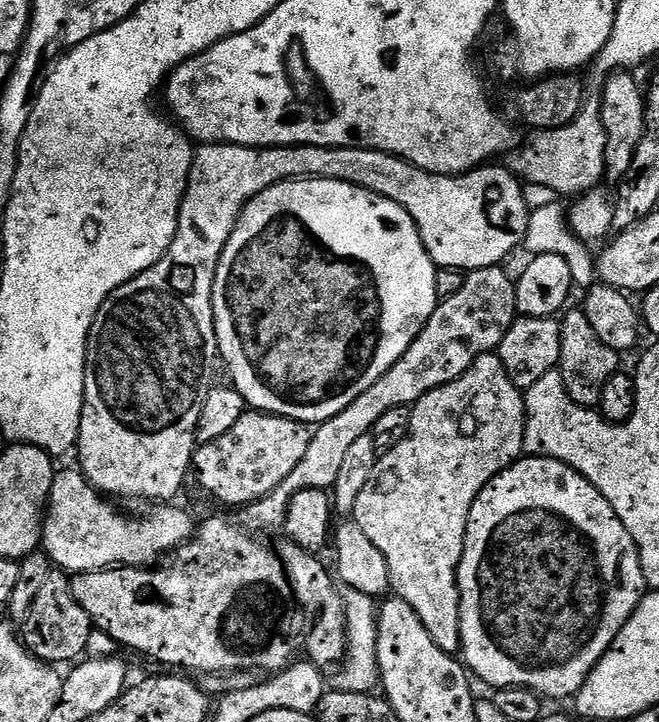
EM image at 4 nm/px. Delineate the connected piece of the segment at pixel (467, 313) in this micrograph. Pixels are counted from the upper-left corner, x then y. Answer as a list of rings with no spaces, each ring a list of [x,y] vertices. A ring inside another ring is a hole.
[[[500,266],[471,269],[462,290],[437,303],[410,350],[370,390],[358,394],[342,414],[334,414],[309,435],[302,462],[271,494],[247,505],[241,511],[241,521],[210,517],[163,566],[117,566],[75,573],[71,577],[72,593],[93,625],[116,640],[121,649],[133,648],[160,664],[169,664],[172,670],[190,668],[194,674],[283,671],[298,652],[304,623],[279,555],[273,545],[263,544],[248,528],[279,529],[290,498],[307,488],[331,489],[350,446],[369,435],[386,410],[417,404],[430,390],[466,374],[477,358],[499,349],[502,338],[518,319],[516,282],[504,270]]]

